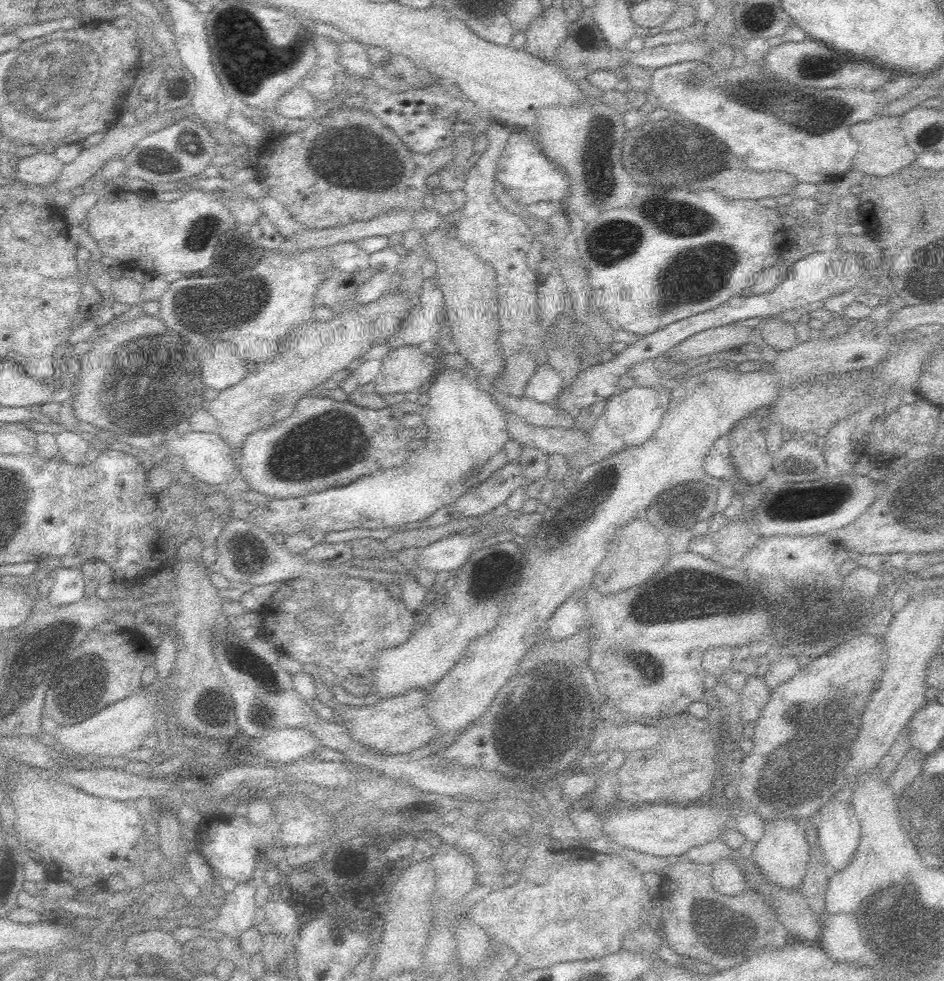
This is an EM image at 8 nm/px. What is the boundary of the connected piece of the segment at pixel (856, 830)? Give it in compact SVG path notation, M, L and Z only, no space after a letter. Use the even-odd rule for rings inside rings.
M826 802L826 806L820 808L818 840L826 864L842 870L860 840L860 822L850 802Z

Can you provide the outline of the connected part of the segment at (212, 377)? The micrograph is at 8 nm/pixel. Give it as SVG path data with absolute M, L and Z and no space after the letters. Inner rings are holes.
M218 341L216 346L208 347L198 354L202 362L202 384L214 390L224 390L234 386L244 378L243 360L236 355L230 342Z

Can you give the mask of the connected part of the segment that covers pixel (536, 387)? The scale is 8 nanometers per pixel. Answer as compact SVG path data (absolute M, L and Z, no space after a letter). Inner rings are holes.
M540 364L526 383L523 394L538 402L550 403L564 386L562 375L548 364Z

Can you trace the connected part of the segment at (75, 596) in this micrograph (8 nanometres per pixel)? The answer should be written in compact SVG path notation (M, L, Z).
M60 568L54 574L54 588L50 603L63 605L76 602L84 596L84 572L80 568Z

